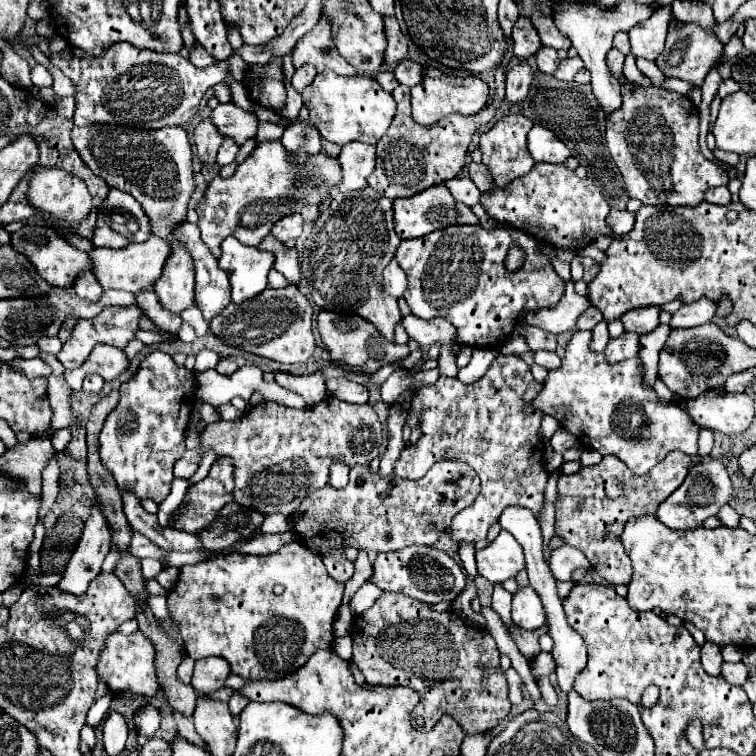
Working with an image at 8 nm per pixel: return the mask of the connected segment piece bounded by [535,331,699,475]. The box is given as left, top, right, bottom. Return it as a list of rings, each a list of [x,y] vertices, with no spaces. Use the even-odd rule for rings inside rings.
[[[577,331],[573,335],[573,339],[567,345],[567,353],[563,357],[561,367],[547,373],[543,389],[535,399],[537,409],[543,411],[545,415],[555,417],[559,425],[569,433],[573,433],[583,447],[595,449],[601,455],[619,457],[635,475],[647,473],[651,467],[663,461],[665,455],[673,449],[681,449],[689,457],[697,455],[699,427],[683,409],[679,409],[675,403],[661,401],[653,389],[643,385],[641,359],[633,357],[633,359],[625,359],[621,363],[609,365],[603,353],[593,353],[589,349],[589,343],[591,343],[591,331]]]

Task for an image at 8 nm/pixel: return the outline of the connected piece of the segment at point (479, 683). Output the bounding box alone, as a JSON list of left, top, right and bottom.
[353,593,509,735]

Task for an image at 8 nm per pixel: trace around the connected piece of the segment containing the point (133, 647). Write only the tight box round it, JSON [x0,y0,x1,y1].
[97,631,159,697]

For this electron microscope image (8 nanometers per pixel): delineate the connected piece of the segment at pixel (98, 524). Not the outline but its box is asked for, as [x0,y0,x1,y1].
[59,505,111,595]

